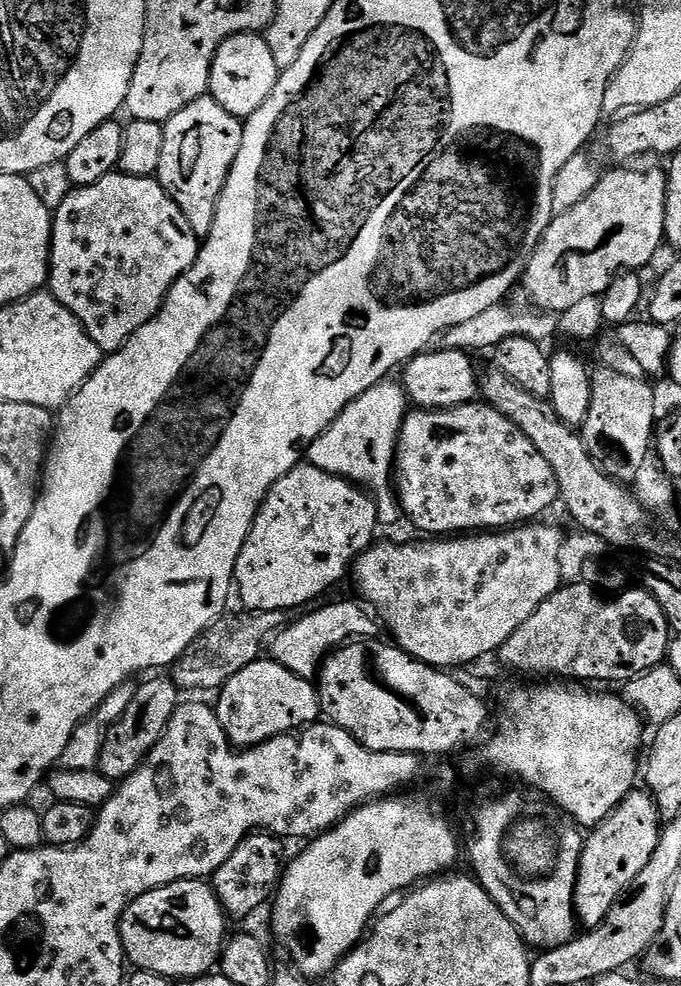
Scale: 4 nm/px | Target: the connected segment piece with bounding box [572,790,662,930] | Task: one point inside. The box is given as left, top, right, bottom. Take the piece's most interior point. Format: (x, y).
(615, 851)

